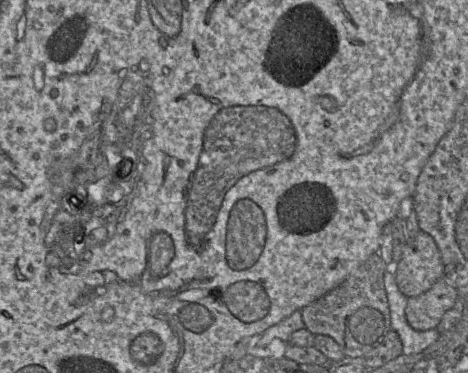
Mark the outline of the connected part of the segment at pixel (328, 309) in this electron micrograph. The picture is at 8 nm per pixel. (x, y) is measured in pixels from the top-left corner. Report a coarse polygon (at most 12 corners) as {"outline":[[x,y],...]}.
{"outline":[[372,254],[301,310],[314,335],[363,357],[392,329]]}

